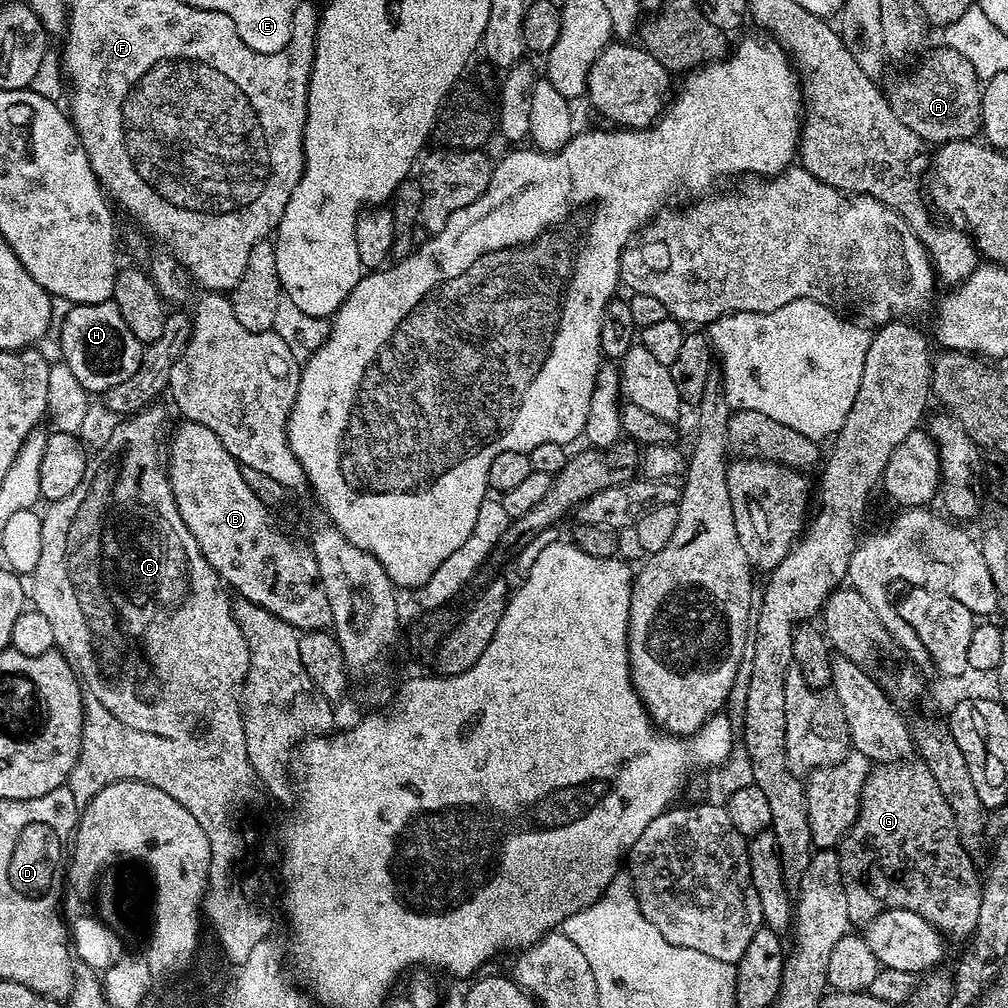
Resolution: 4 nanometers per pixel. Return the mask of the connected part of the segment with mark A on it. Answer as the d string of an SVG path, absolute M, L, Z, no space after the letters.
M939 46L923 57L924 65L908 72L892 89L887 89L888 104L929 145L939 146L955 140L973 139L981 131L979 74L958 54L958 50Z

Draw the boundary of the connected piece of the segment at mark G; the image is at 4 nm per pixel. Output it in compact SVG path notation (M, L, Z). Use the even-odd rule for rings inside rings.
M904 762L894 763L887 766L877 767L869 771L868 781L864 784L864 789L860 795L860 813L856 815L854 826L845 834L844 839L838 845L838 855L840 858L840 869L842 870L842 882L846 890L846 910L848 919L853 925L867 925L869 920L874 919L878 914L882 914L891 908L898 910L914 910L914 914L922 914L926 922L930 922L945 937L968 936L971 937L978 926L978 906L982 906L982 876L976 868L977 861L969 856L968 851L962 846L958 826L954 822L954 810L950 810L950 802L946 800L946 794L938 788L938 782L935 781L934 774L930 772L927 764L923 762Z

